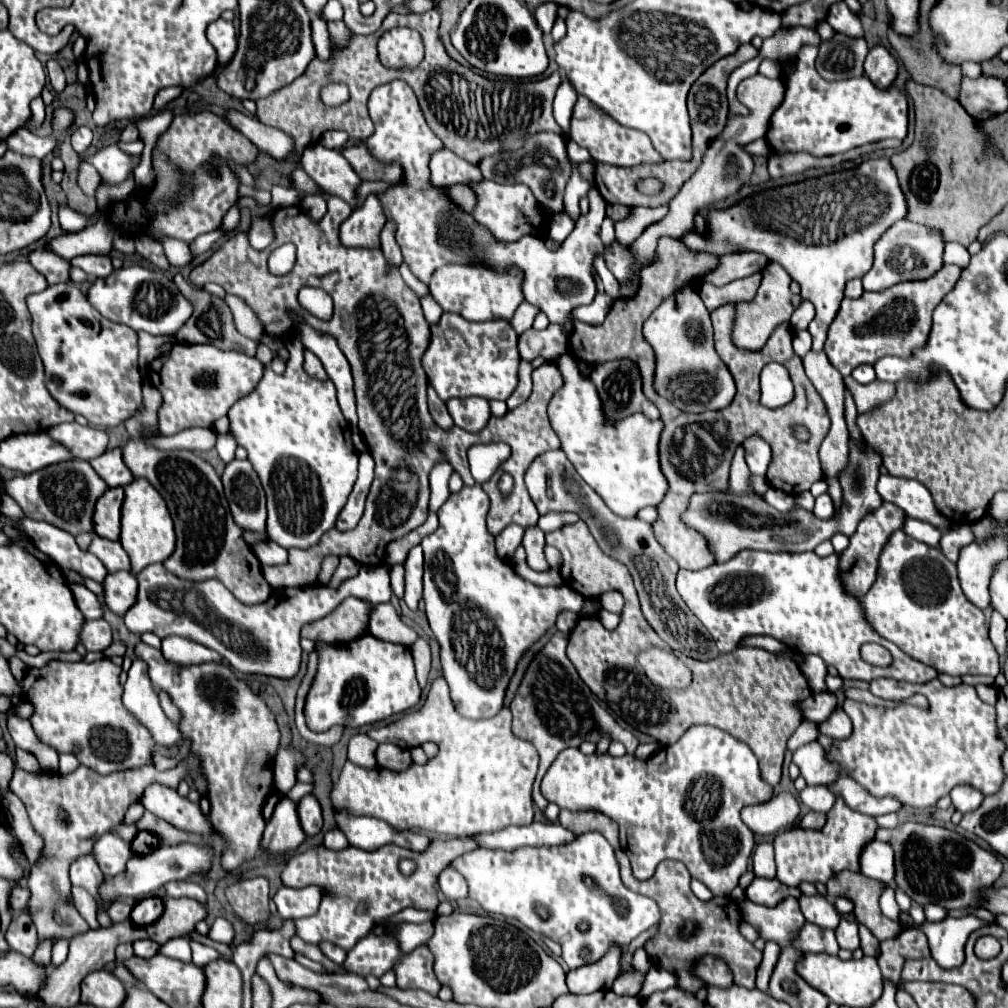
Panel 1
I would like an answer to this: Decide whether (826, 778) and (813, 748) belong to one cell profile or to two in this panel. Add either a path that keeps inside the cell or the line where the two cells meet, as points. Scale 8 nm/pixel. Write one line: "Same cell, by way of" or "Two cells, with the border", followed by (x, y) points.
Same cell, by way of (819, 778), (807, 761)

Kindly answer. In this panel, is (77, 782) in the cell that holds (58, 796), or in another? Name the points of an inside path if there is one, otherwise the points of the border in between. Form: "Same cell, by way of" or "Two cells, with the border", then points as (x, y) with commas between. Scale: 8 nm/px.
Same cell, by way of (61, 788)

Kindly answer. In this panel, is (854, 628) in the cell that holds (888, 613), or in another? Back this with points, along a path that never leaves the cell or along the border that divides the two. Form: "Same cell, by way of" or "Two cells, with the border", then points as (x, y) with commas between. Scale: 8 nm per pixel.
Two cells, with the border (859, 600), (860, 613), (863, 614), (863, 620), (867, 623), (867, 626), (870, 626), (871, 630), (875, 631), (875, 634), (897, 645), (902, 651)

